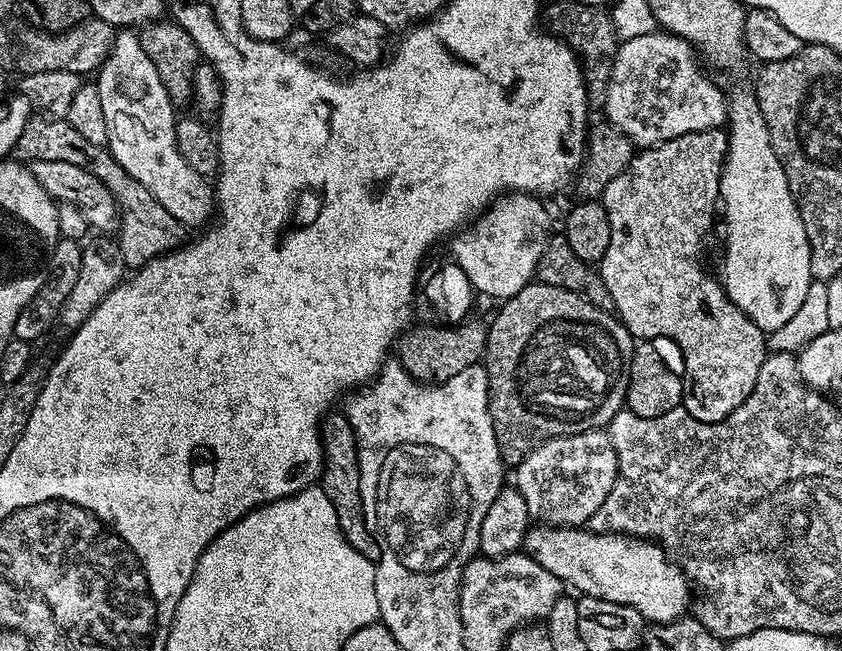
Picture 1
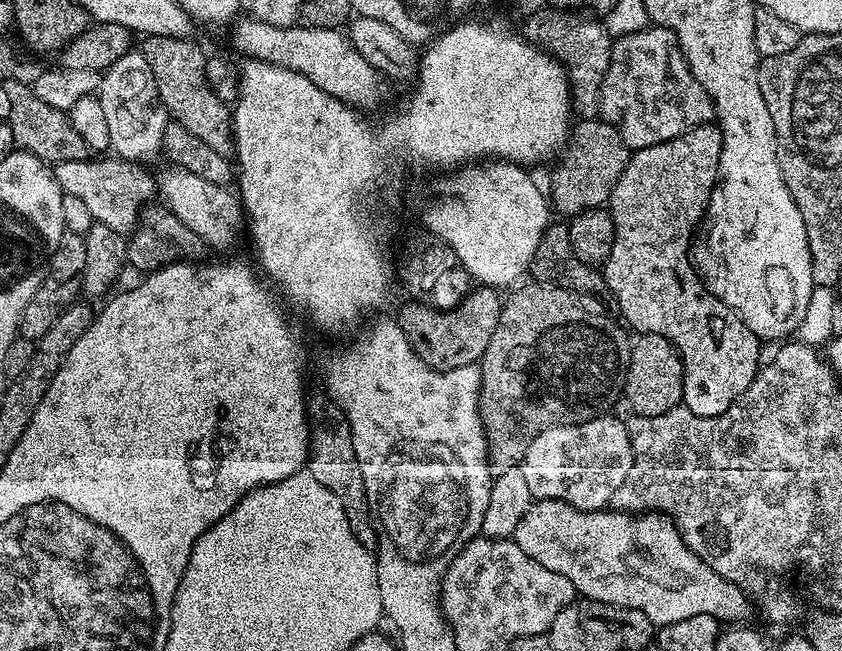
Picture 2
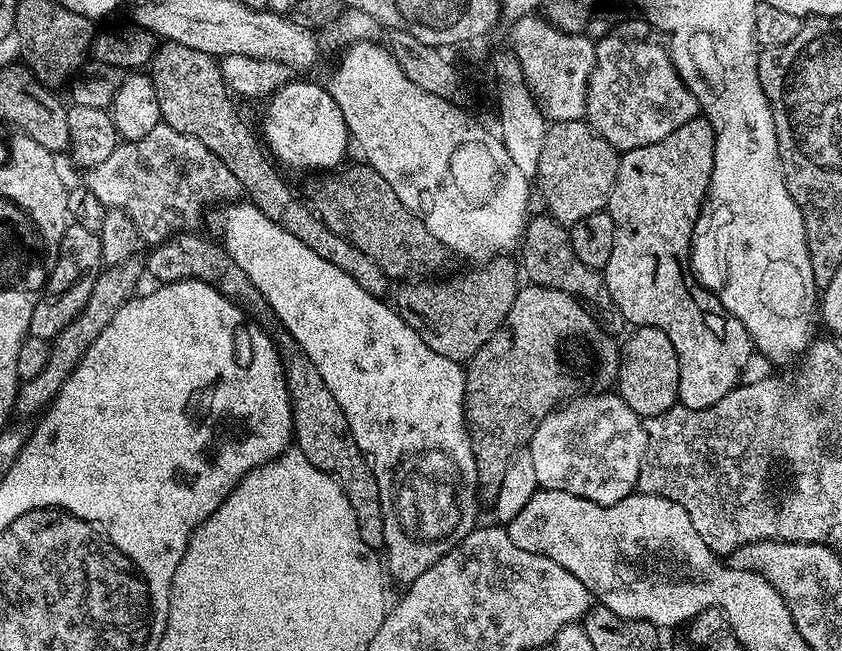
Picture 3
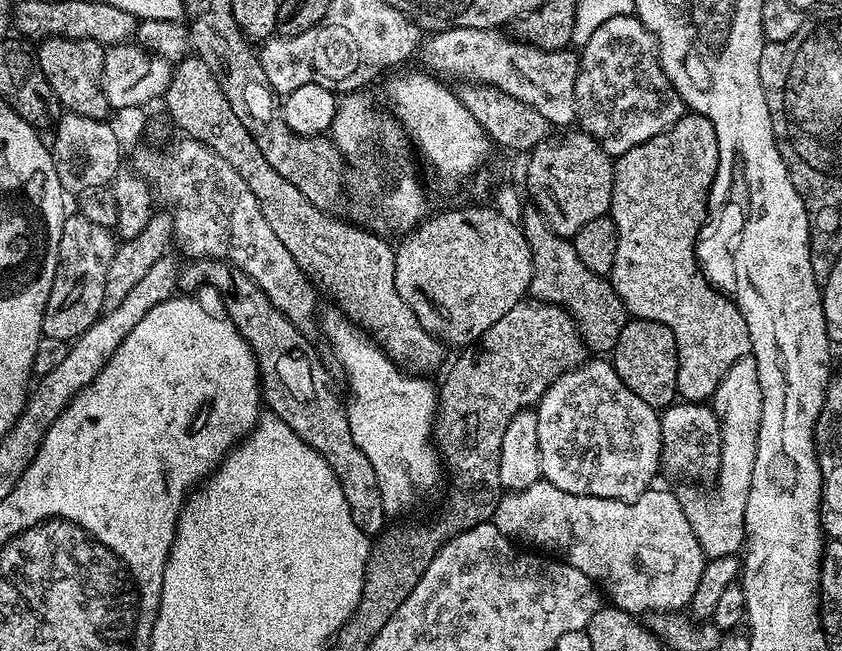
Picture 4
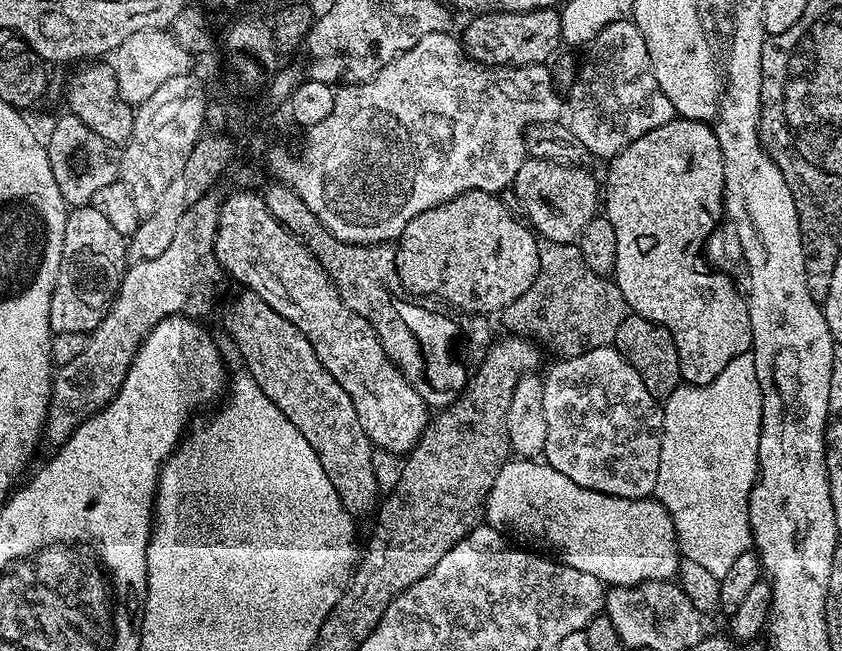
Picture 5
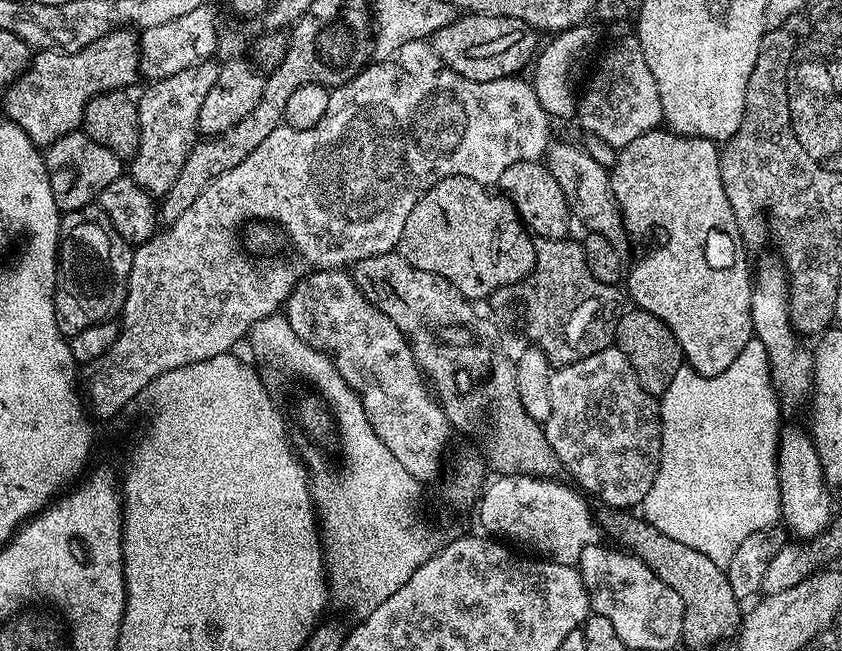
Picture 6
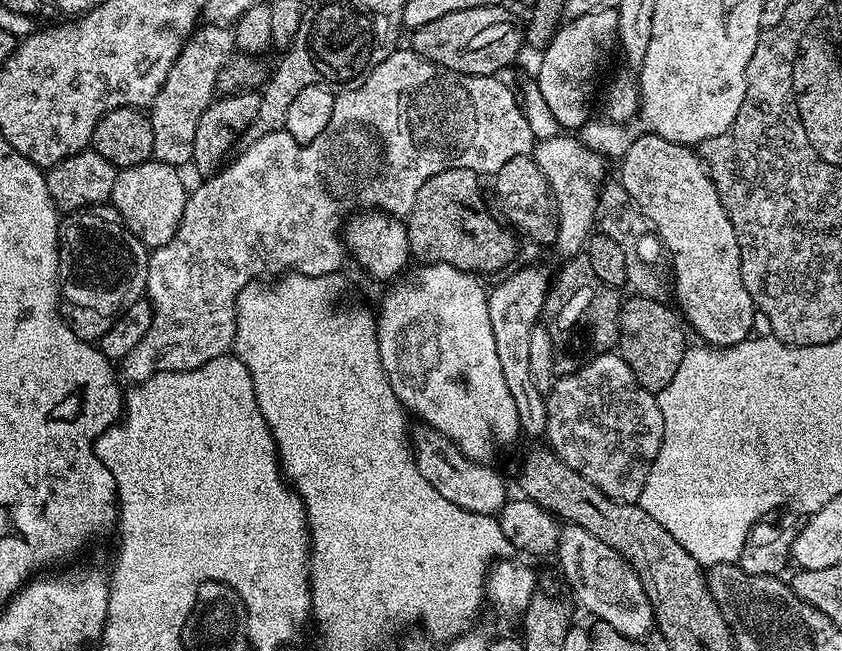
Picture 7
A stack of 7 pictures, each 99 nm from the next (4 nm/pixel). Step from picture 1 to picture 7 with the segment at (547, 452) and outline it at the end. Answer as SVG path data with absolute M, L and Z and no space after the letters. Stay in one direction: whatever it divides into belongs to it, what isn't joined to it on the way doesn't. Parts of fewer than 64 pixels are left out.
M605 354L603 356L594 357L593 360L583 364L578 371L571 372L569 376L560 376L551 392L547 393L546 399L548 401L548 431L546 433L546 440L549 440L547 443L550 445L551 450L556 453L556 456L561 459L562 462L570 466L572 470L576 470L578 474L582 474L583 478L592 482L602 494L612 500L616 500L618 503L637 503L642 494L642 486L646 486L646 478L658 458L658 450L660 449L662 438L664 437L664 423L662 422L662 410L658 406L656 396L646 391L645 388L636 381L634 374L630 370L630 366L626 366L624 359L622 359L619 354Z

